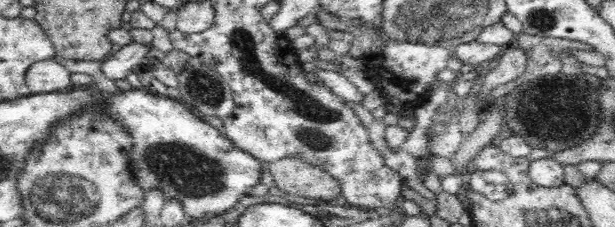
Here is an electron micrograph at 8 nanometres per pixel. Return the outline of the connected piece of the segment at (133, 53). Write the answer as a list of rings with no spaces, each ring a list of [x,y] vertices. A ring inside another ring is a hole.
[[[132,42],[124,46],[119,52],[111,53],[111,55],[101,64],[101,71],[106,78],[110,80],[122,80],[126,78],[128,72],[136,70],[138,62],[146,55],[152,48],[146,45],[137,44]]]

